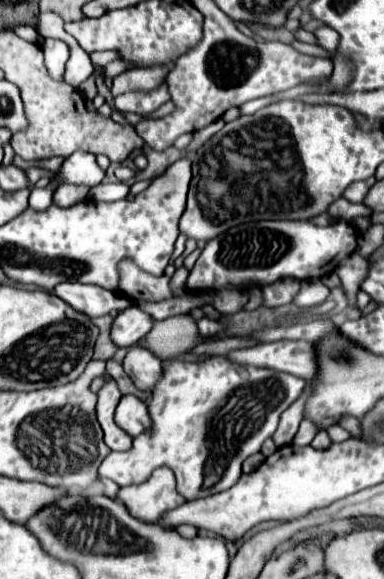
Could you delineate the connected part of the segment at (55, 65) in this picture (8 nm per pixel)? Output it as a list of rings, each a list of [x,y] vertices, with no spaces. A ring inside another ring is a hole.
[[[48,38],[44,40],[42,50],[44,50],[44,64],[50,78],[54,78],[56,82],[64,82],[64,64],[70,55],[68,45],[60,40]]]

